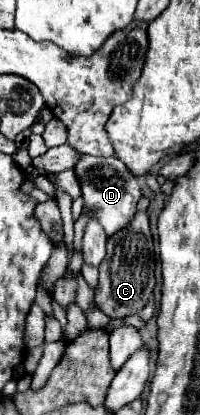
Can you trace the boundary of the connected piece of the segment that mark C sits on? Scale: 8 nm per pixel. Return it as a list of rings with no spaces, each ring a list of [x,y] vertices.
[[[137,212],[133,224],[125,226],[119,236],[119,258],[111,254],[99,266],[99,286],[95,288],[95,304],[101,312],[111,318],[123,318],[137,314],[145,308],[155,288],[155,258],[153,258],[153,236],[149,230],[149,220],[145,212]]]

